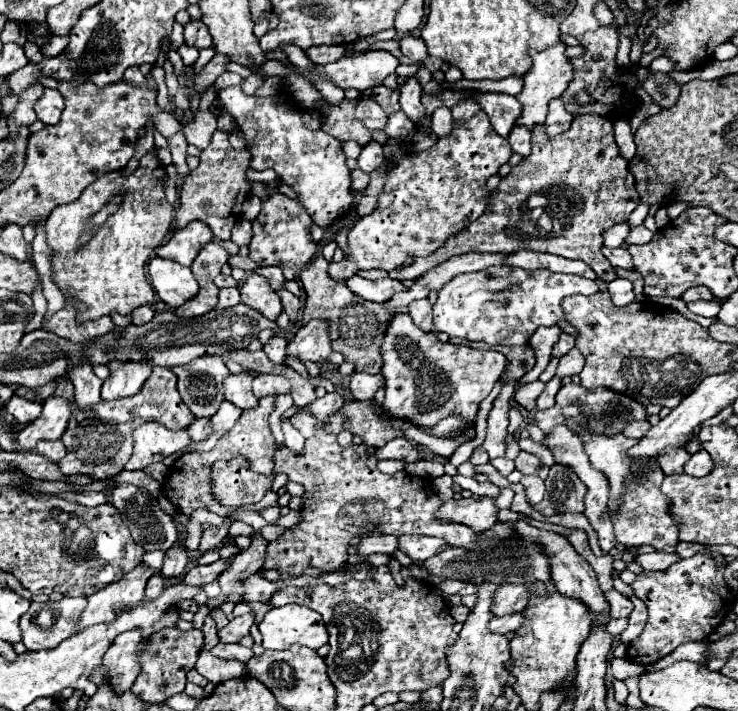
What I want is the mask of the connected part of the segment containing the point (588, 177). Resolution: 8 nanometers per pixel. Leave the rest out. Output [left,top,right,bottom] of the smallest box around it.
[389,116,639,282]

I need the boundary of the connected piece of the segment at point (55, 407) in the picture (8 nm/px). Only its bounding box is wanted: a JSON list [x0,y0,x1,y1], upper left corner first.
[19,396,71,450]

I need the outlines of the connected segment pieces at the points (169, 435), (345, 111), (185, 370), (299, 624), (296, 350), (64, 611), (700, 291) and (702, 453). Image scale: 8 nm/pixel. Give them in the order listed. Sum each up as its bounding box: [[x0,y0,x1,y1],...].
[[125,422,191,470],[321,100,371,146],[173,356,231,418],[259,606,327,650],[287,320,333,362],[21,598,85,652],[681,286,713,302],[685,450,713,476]]

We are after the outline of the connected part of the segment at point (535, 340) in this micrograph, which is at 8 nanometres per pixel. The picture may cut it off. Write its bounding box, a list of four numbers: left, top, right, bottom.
[515,326,561,390]

